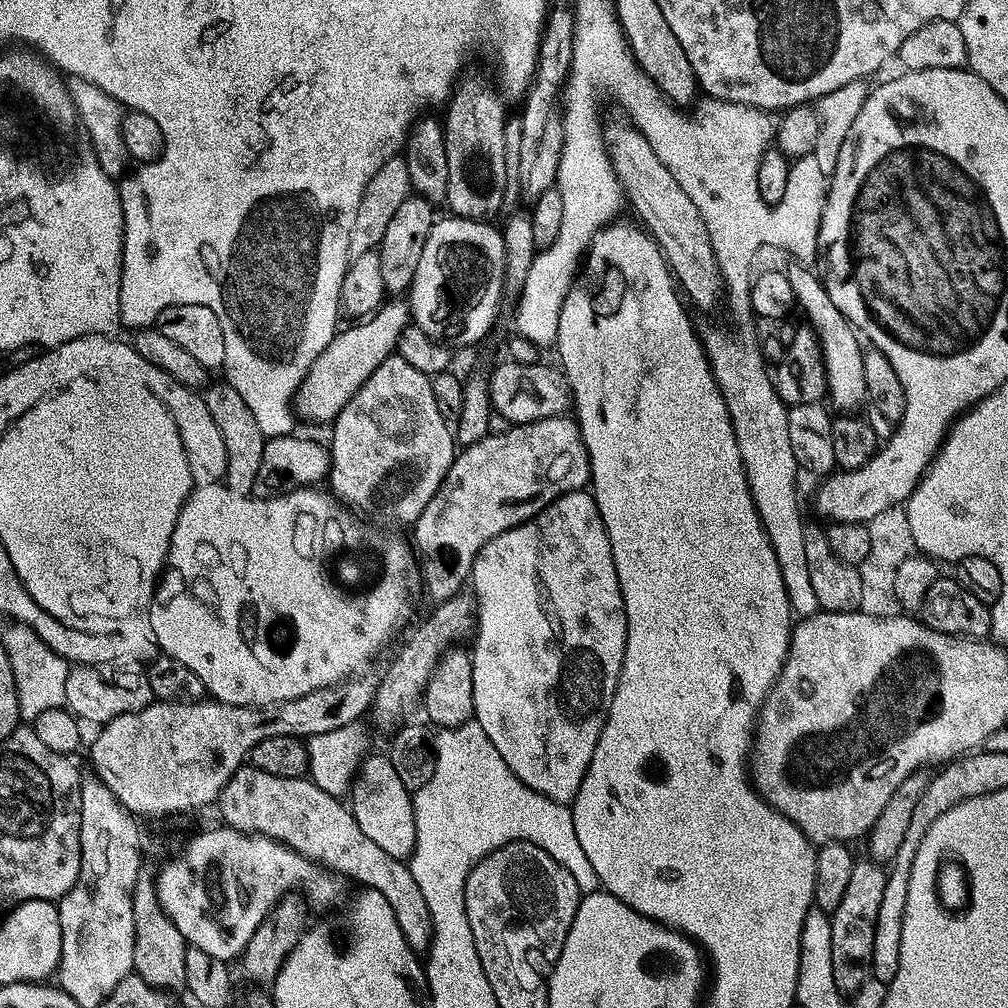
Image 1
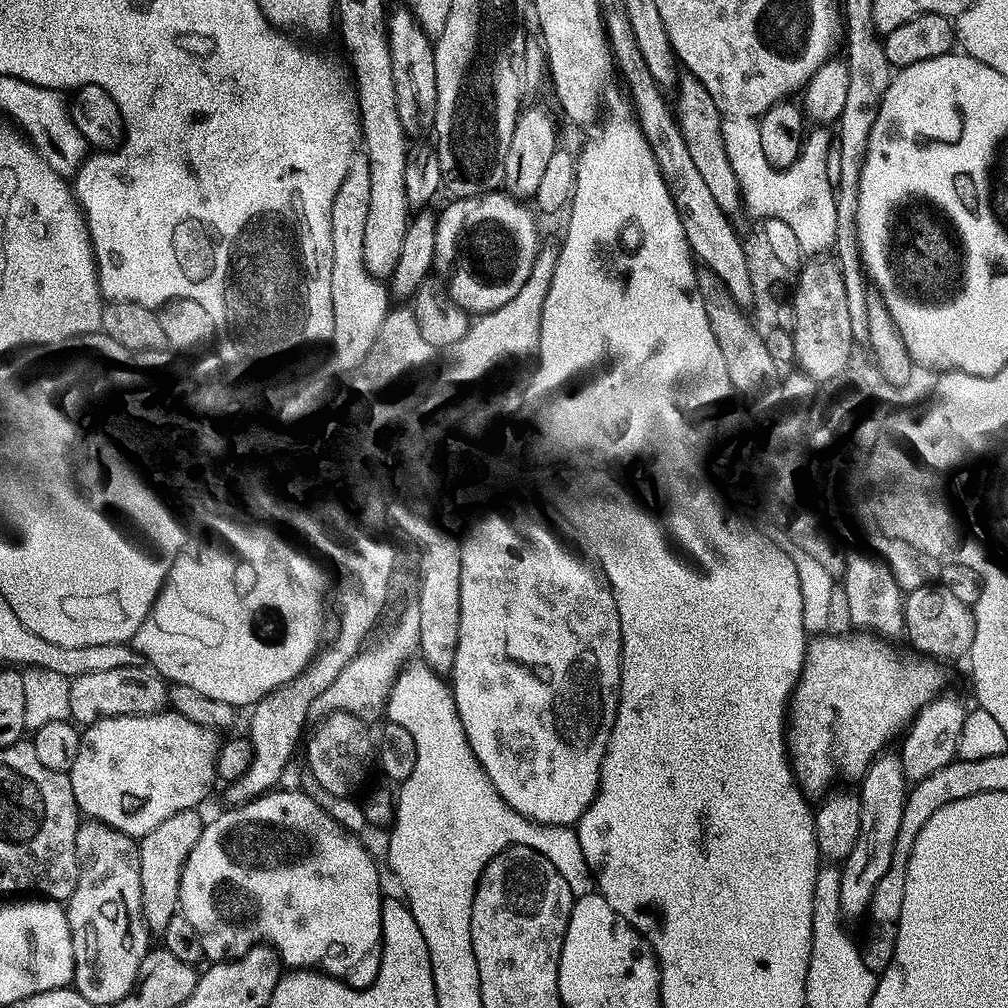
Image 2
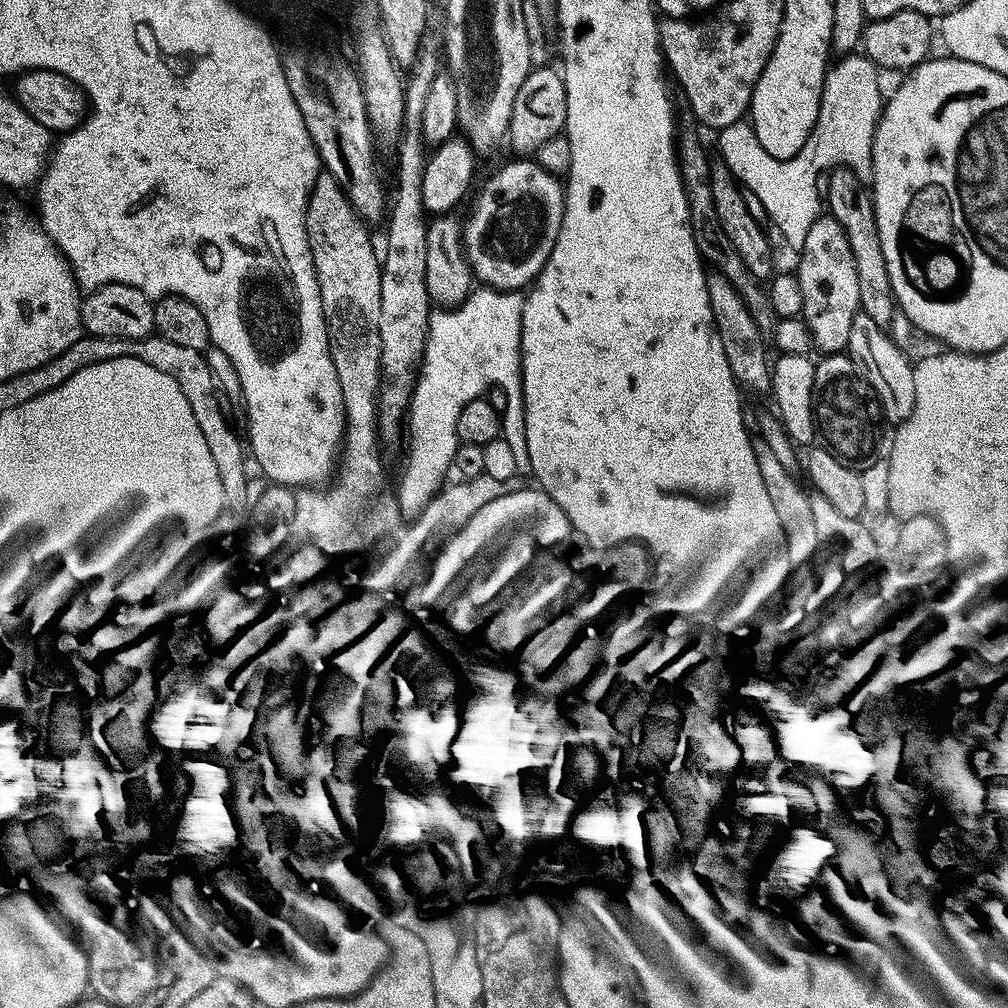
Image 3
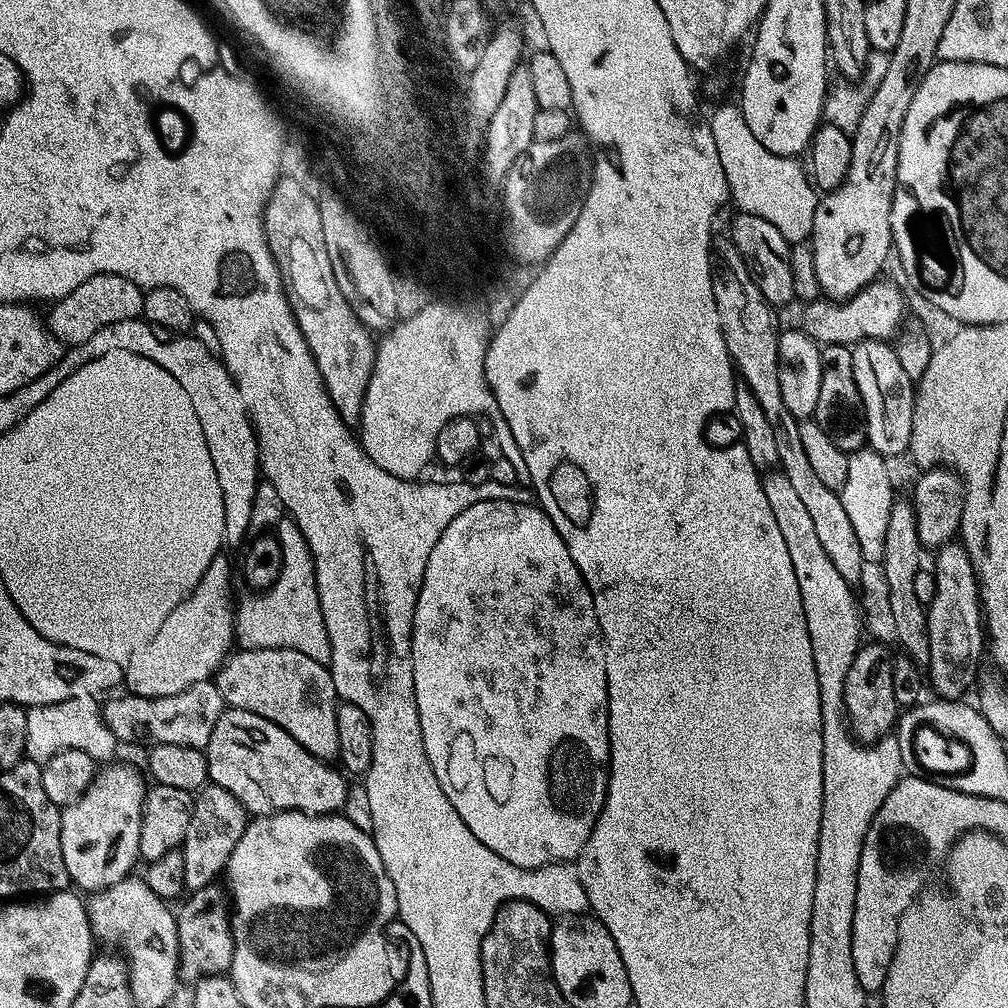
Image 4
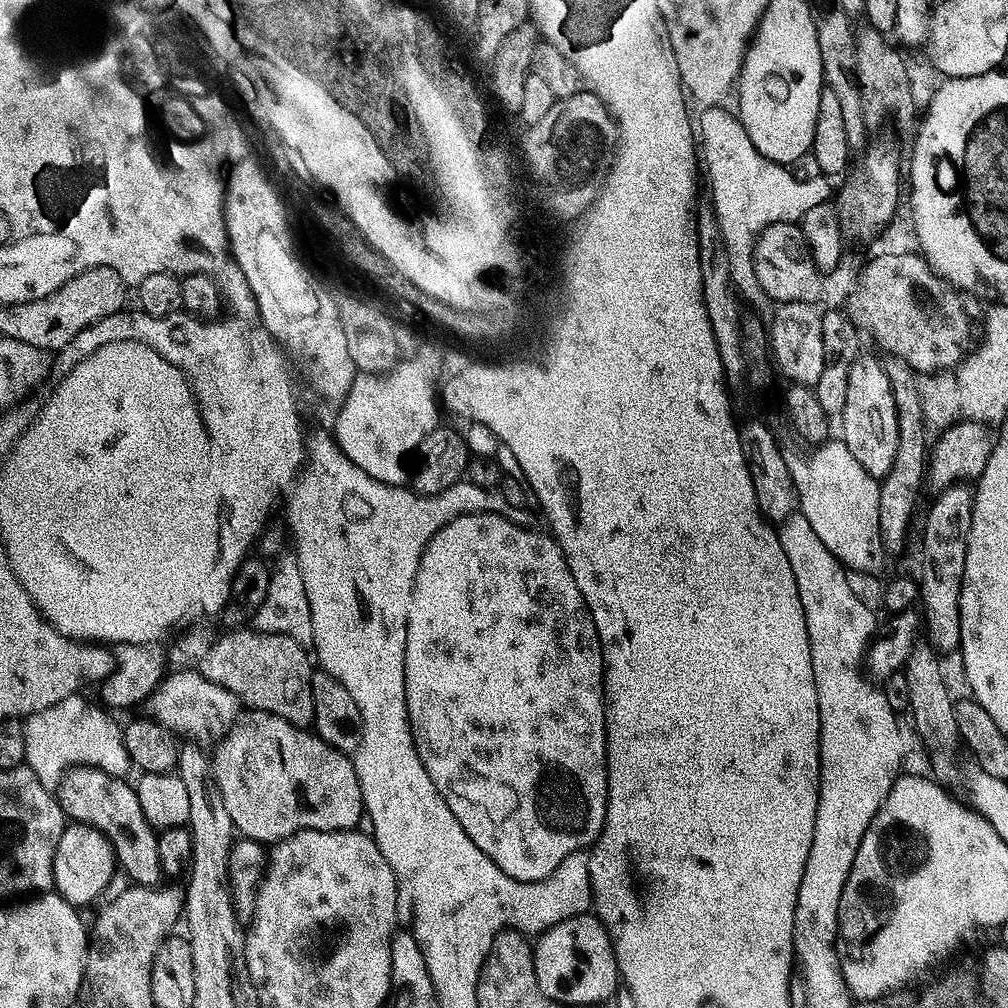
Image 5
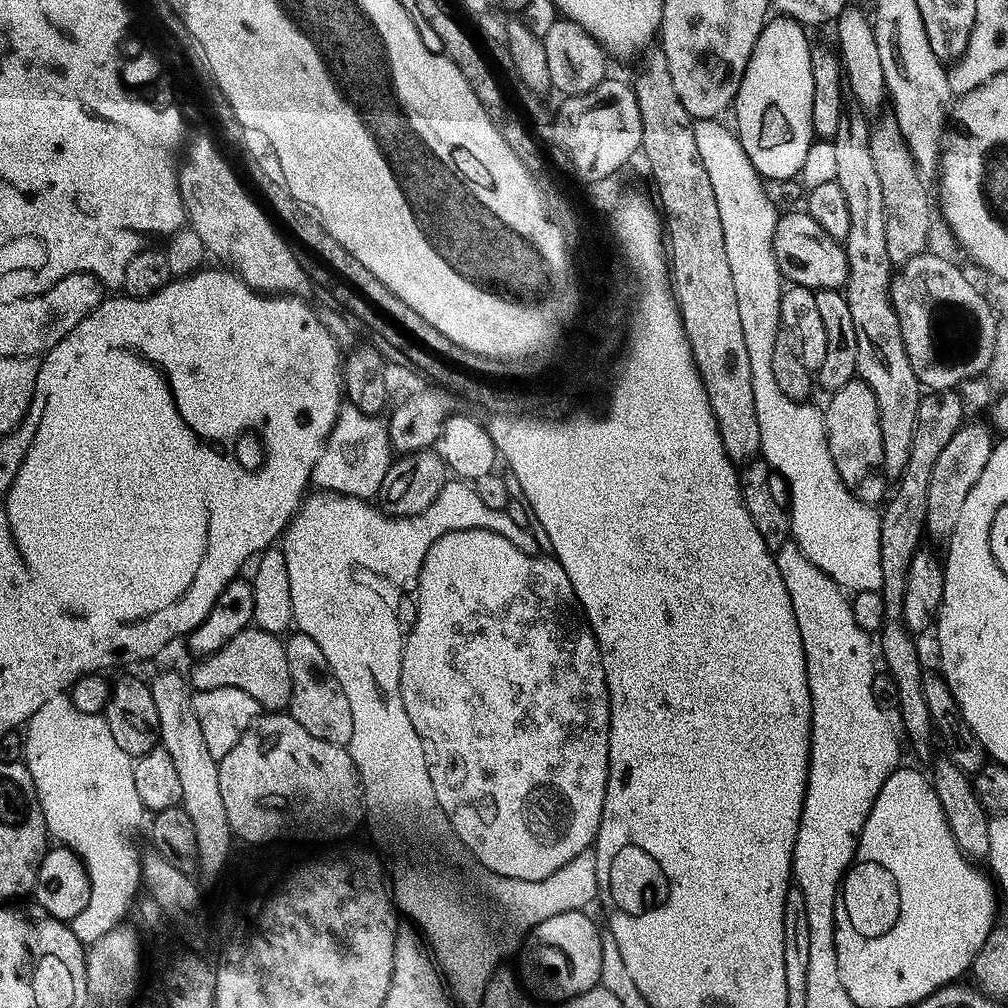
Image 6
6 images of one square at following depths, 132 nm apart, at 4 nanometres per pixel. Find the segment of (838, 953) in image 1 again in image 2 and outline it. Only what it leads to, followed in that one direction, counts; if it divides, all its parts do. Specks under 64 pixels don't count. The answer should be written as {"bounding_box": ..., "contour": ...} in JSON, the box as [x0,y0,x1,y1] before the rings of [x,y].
{"bounding_box":[840,750,909,918],"contour":[[[892,750],[881,752],[859,781],[858,842],[854,842],[854,850],[850,850],[840,868],[840,909],[845,918],[860,916],[863,912],[865,915],[872,907],[874,886],[878,886],[882,874],[890,870],[890,862],[894,858],[894,846],[898,842],[898,826],[902,826],[902,810],[909,787],[909,781],[904,778],[899,755]]]}

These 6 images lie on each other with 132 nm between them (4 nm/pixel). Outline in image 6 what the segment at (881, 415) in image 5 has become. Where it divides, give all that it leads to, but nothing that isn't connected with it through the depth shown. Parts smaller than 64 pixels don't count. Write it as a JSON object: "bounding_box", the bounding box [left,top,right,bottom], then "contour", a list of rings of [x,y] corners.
{"bounding_box":[824,378,886,505],"contour":[[[857,378],[831,393],[829,400],[832,401],[826,404],[824,425],[828,431],[828,445],[834,466],[853,496],[864,504],[879,505],[885,499],[886,477],[882,471],[882,426],[874,390],[870,390],[864,380]]]}

